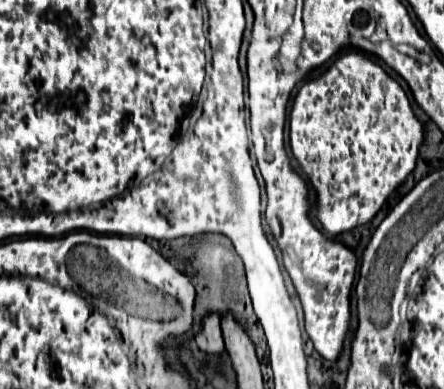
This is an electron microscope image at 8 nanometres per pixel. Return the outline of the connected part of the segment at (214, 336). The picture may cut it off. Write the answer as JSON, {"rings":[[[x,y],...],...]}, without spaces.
{"rings":[[[209,314],[203,320],[203,330],[195,336],[199,350],[209,356],[225,354],[225,344],[223,344],[223,334],[221,334],[219,322],[221,322],[221,318],[217,314]]]}

